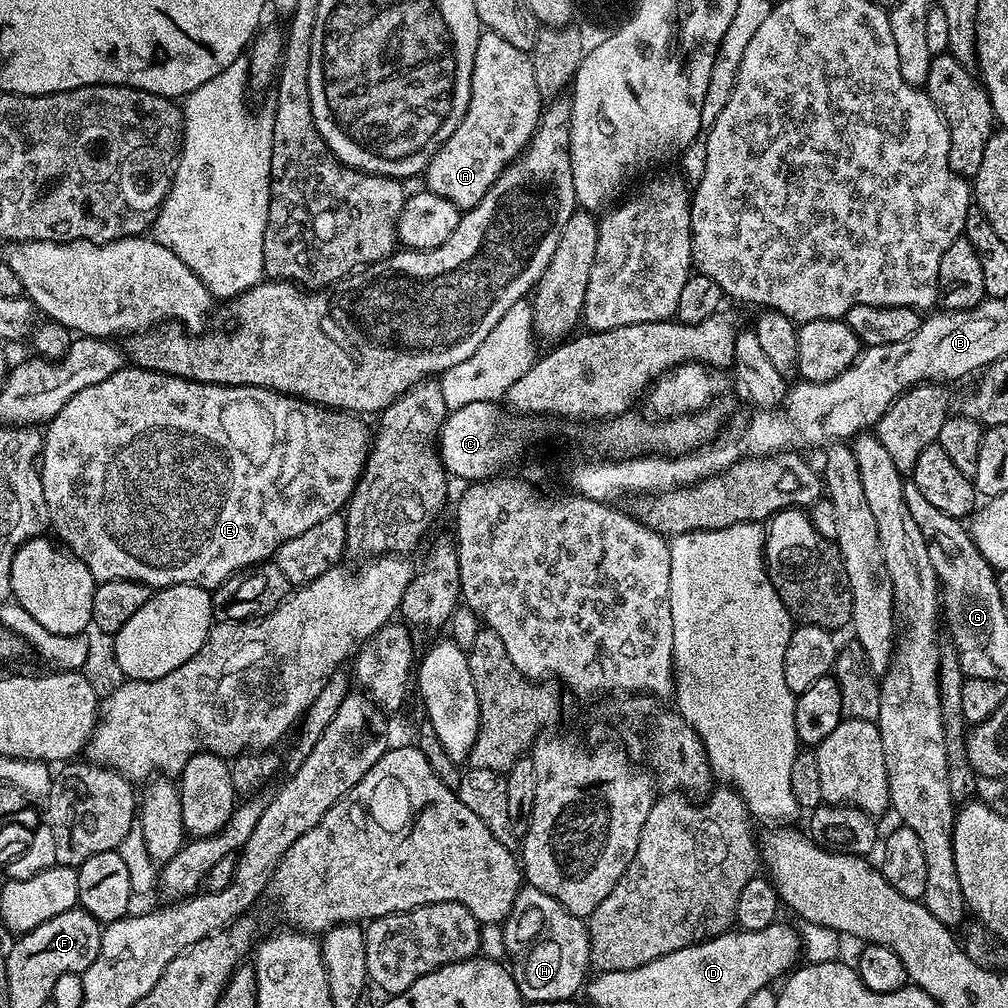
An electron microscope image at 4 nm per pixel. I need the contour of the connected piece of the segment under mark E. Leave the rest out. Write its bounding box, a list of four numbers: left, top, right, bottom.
[38,366,370,590]

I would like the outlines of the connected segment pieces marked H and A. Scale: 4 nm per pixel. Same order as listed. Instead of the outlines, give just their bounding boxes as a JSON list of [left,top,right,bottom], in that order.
[[502,886,590,1001],[422,30,542,210]]

